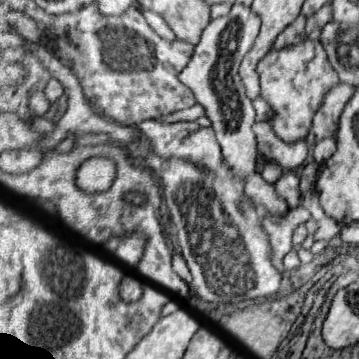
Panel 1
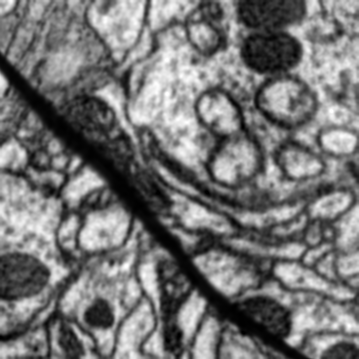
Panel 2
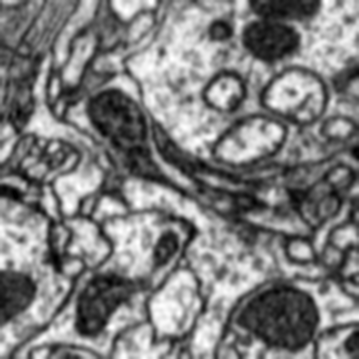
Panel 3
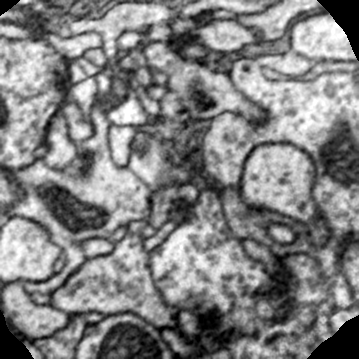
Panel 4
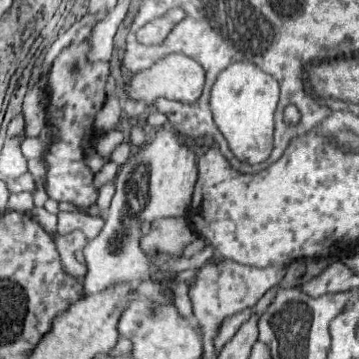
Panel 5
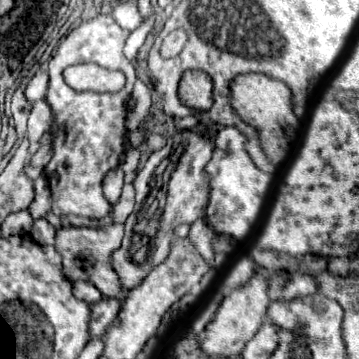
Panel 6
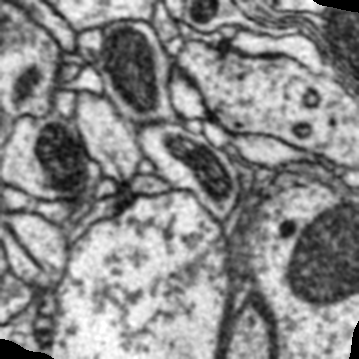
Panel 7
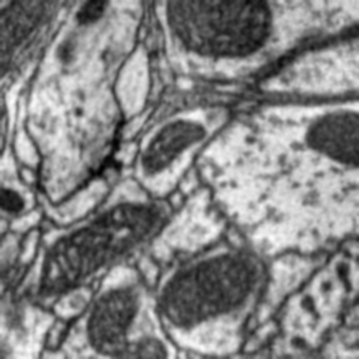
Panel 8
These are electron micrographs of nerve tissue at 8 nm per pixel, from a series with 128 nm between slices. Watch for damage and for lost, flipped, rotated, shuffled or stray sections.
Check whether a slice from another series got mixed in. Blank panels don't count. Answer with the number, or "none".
none

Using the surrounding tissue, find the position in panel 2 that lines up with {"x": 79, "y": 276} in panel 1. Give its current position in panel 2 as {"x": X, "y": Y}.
{"x": 259, "y": 54}

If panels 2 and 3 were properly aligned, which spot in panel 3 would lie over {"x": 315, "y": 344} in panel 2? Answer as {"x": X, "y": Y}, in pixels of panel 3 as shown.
{"x": 325, "y": 335}

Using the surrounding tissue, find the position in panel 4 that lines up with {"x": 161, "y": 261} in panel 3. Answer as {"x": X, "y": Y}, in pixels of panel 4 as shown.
{"x": 102, "y": 212}

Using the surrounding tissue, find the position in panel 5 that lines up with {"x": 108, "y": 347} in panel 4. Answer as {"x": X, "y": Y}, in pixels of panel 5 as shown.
{"x": 269, "y": 332}

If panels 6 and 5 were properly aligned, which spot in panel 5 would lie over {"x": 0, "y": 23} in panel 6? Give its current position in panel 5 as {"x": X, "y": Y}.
{"x": 1, "y": 21}

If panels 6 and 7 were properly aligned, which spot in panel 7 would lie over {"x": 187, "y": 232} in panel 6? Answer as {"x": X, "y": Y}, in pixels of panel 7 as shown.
{"x": 136, "y": 161}

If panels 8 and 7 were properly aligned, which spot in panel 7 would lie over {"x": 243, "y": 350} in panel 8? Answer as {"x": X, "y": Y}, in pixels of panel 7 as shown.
{"x": 3, "y": 205}

